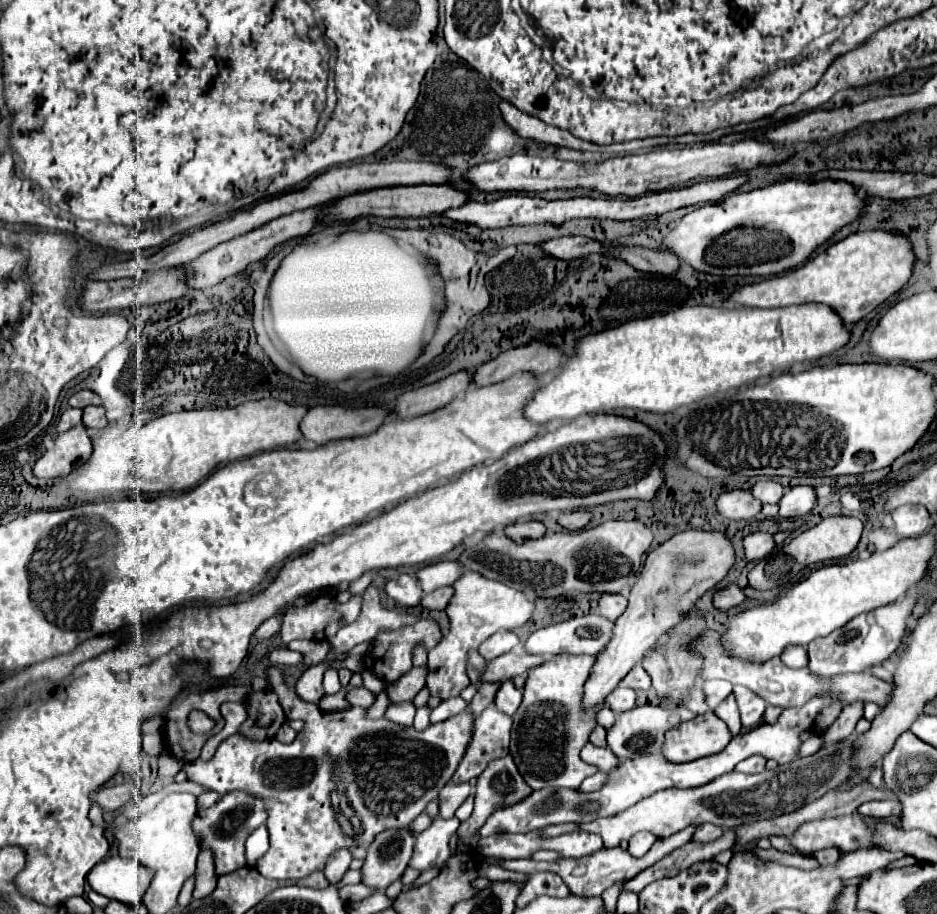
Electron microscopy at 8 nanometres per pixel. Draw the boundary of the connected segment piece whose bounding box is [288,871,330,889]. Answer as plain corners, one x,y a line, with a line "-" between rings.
322,871
312,873
312,875
308,875
308,877
300,879
300,881
288,881
288,885
292,885
292,883
298,883
300,887
310,887
310,889
326,889
326,887
330,885
330,883
326,881
326,877
324,877

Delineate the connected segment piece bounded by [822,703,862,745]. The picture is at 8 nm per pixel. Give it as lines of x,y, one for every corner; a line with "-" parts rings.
862,703
846,705
844,711
840,713
840,717
832,723
832,727
828,727
822,733
824,745
830,745
832,741
844,741
844,737
850,737
854,733
854,727
860,717
862,717

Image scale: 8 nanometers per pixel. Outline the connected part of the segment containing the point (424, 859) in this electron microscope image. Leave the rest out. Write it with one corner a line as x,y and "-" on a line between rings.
436,817
432,825
416,837
416,849
412,851
412,869
424,871
430,867
442,867
450,857
450,837
456,833
460,821
458,817
442,819

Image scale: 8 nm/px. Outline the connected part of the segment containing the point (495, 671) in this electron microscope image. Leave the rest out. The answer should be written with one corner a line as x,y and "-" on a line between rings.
514,651
506,653
506,655
500,655
492,661
488,661
482,677
480,677
480,683
488,683
488,681
508,681
516,675
526,675
532,667
540,665
542,663
542,657
538,655
518,655

